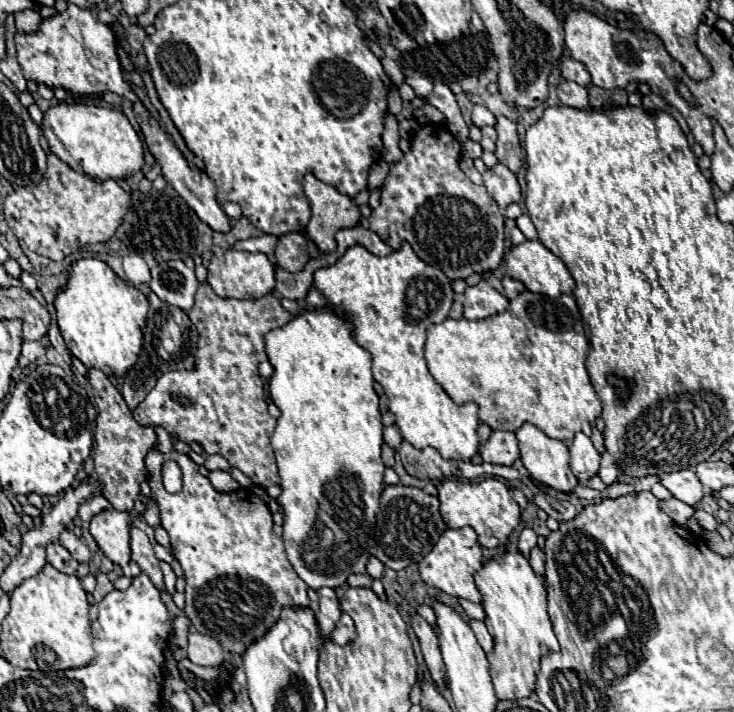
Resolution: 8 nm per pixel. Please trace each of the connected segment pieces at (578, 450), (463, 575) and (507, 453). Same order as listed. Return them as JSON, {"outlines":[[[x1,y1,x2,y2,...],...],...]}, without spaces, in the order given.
{"outlines":[[[578,432,570,444,570,468,580,482,586,482,600,470,600,452,582,432]],[[464,526,464,528,458,528,458,530,448,528,438,538,432,552,422,558,418,568,420,568,420,576,426,584,430,584,430,586,434,586,434,588,438,588,438,590,442,590,450,596,466,598,470,602,480,604,482,594,478,594,474,574,482,568,482,564,484,564,484,556,482,556,482,548,478,544,478,536,470,526]],[[492,430,488,442,482,446,480,456,482,456,484,462,490,462,490,464,512,466,514,460,520,456,518,442,516,442,514,432,508,432,508,430]]]}

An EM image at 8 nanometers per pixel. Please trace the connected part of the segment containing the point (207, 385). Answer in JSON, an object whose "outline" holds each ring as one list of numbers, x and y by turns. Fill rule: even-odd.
{"outline":[[202,282,196,290,196,304,188,312,194,322,200,338,196,350,196,362,192,370,174,370,166,372,158,378,152,392,146,400,134,410,136,422,144,426,164,426,170,434,178,434,182,442,198,442,206,454,224,456,232,468,242,470,250,480,258,486,274,486,280,484,280,474,276,468,274,450,270,446,270,436,274,432,276,420,268,414,264,402,264,382,258,374,258,364,266,360,264,352,264,334,286,324,292,316,280,304,274,294,266,294,254,300,236,300,236,298,220,298,214,294,208,282]]}

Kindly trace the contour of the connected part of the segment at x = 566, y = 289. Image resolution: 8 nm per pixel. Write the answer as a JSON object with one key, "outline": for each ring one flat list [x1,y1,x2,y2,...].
{"outline":[[538,240,514,246,506,256,506,266,508,274,520,280,530,292,558,298,574,290,574,278,564,262]]}

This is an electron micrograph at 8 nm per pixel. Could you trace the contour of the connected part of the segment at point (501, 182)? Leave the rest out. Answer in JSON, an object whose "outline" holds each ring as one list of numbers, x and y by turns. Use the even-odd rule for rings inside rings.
{"outline":[[498,162,494,168,488,168,482,174,482,178,484,178,486,190,502,210,514,202,520,202,522,194,520,194,520,184,516,180,516,174,510,172,504,164]]}

